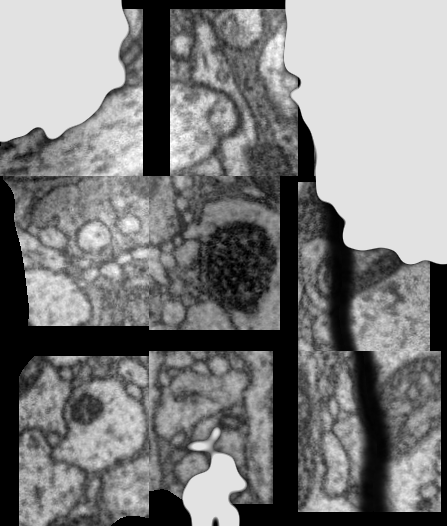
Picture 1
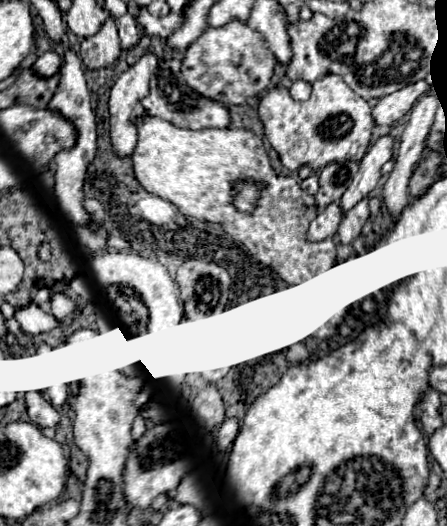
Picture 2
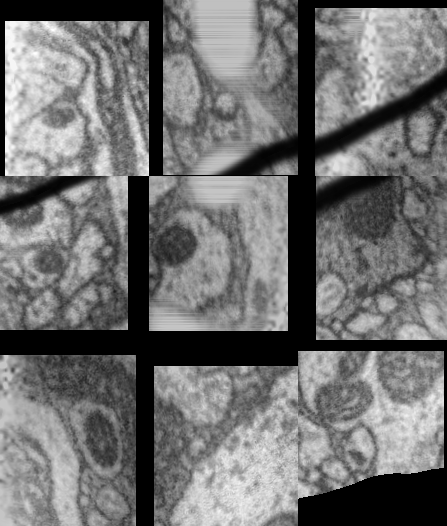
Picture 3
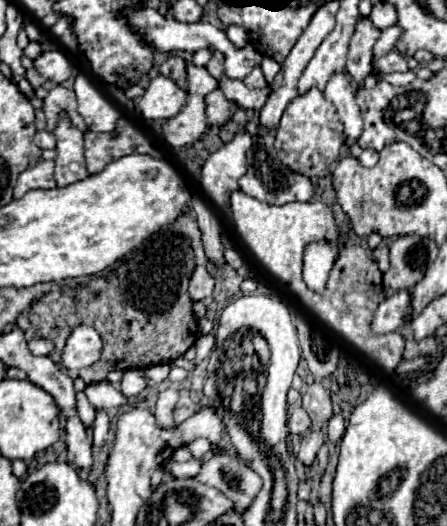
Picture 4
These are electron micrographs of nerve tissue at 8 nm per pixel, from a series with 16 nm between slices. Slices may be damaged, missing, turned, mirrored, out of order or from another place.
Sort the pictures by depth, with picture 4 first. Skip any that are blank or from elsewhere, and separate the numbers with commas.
4, 3, 2, 1

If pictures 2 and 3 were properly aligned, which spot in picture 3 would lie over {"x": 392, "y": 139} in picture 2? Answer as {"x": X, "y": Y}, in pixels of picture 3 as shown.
{"x": 100, "y": 220}

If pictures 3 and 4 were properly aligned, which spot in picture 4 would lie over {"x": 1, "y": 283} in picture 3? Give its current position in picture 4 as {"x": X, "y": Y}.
{"x": 365, "y": 274}

